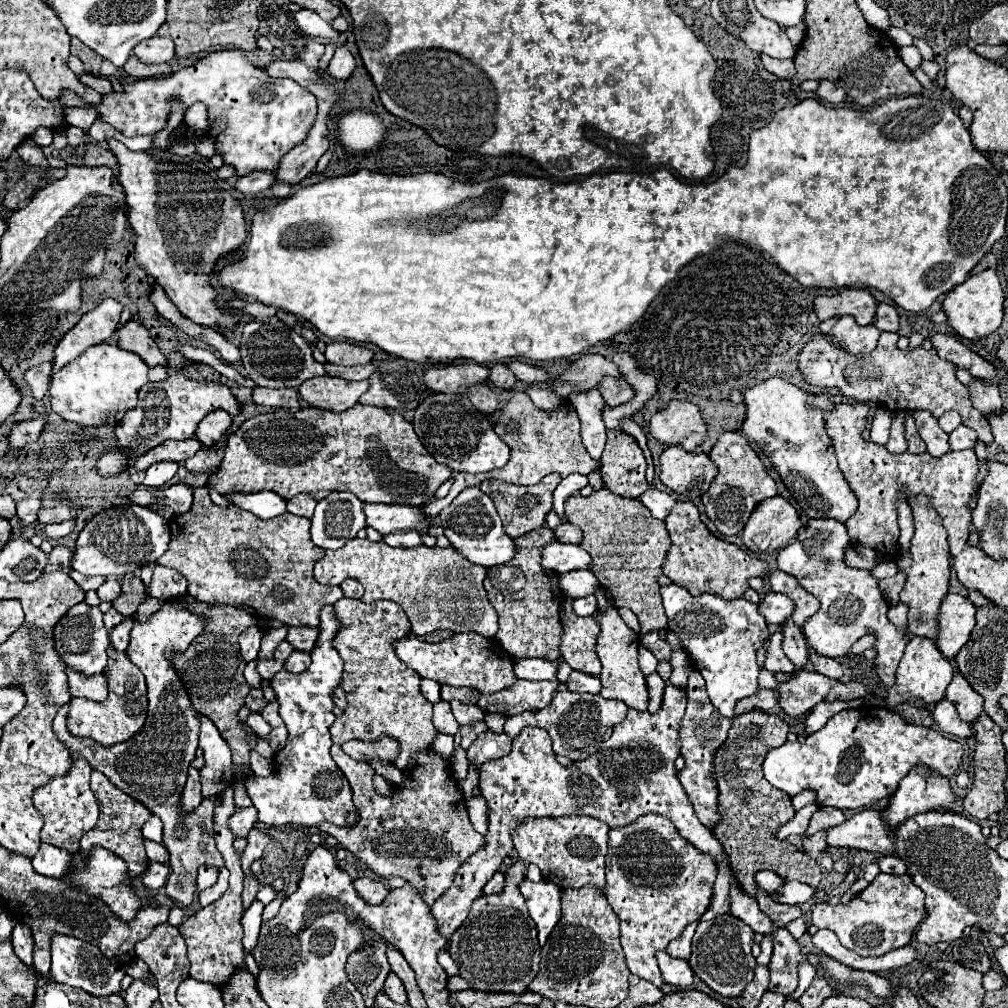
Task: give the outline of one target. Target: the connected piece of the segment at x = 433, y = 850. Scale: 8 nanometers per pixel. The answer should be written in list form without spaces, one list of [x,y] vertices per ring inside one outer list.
[[[339,745],[331,747],[333,761],[345,773],[351,783],[353,795],[363,795],[363,807],[379,807],[379,821],[375,817],[361,819],[355,827],[345,829],[345,837],[339,835],[341,827],[325,825],[325,831],[333,833],[343,847],[349,847],[373,873],[387,877],[397,875],[409,881],[423,899],[431,905],[445,893],[457,873],[457,869],[483,847],[485,837],[479,835],[469,817],[463,793],[457,787],[457,779],[449,769],[447,759],[443,759],[433,747],[425,747],[411,759],[409,767],[403,769],[403,783],[395,787],[395,795],[381,797],[373,785],[373,769],[363,761],[351,759]]]

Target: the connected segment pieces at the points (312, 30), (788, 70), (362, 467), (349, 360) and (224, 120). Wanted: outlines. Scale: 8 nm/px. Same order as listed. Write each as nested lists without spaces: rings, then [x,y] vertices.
[[[299,9],[295,13],[295,19],[297,19],[299,27],[311,38],[325,37],[325,39],[337,39],[339,37],[339,33],[327,21],[323,21],[315,11]]]
[[[761,55],[761,61],[765,65],[765,69],[781,79],[791,79],[795,75],[795,67],[793,67],[793,61],[787,59],[787,61],[777,61],[773,57],[767,57],[767,55]]]
[[[353,405],[349,411],[343,413],[331,413],[331,411],[323,411],[323,409],[315,409],[315,407],[307,407],[307,409],[299,409],[299,411],[289,411],[289,409],[277,409],[273,413],[265,413],[265,415],[255,415],[251,419],[247,419],[229,439],[225,445],[225,457],[223,463],[219,467],[219,471],[215,475],[209,477],[209,487],[217,489],[219,493],[229,493],[229,491],[261,491],[261,489],[269,489],[275,491],[277,495],[281,495],[283,499],[291,499],[299,493],[309,493],[313,499],[321,501],[325,499],[329,493],[333,491],[351,491],[357,495],[357,499],[361,499],[363,503],[399,503],[399,505],[425,505],[427,501],[431,501],[431,497],[435,495],[435,491],[453,475],[451,469],[443,467],[441,463],[437,463],[433,459],[433,455],[427,453],[427,449],[423,447],[423,443],[419,443],[419,437],[413,431],[411,421],[407,421],[401,413],[393,411],[393,415],[387,409],[381,407],[371,407],[371,405]]]
[[[331,341],[325,347],[325,359],[335,365],[367,365],[373,359],[373,351],[361,345],[353,345],[347,341]]]
[[[215,51],[167,77],[129,81],[121,93],[111,91],[103,95],[95,111],[101,121],[125,137],[155,135],[167,127],[171,97],[181,101],[183,111],[197,101],[207,107],[209,127],[205,137],[213,139],[215,153],[223,157],[225,165],[235,169],[237,177],[251,171],[275,171],[281,157],[303,143],[317,119],[317,99],[313,93],[291,79],[269,77],[263,69],[251,65],[241,51]]]

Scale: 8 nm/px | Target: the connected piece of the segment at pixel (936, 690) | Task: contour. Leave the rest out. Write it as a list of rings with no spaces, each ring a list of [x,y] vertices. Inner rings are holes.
[[[911,637],[909,645],[905,647],[905,653],[899,661],[899,667],[895,673],[895,685],[887,687],[887,693],[897,695],[903,701],[923,701],[927,707],[935,707],[945,697],[945,689],[947,689],[951,677],[953,677],[953,667],[939,653],[935,643],[925,637]]]

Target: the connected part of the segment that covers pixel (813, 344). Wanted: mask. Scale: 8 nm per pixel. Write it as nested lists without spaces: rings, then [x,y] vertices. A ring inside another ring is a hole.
[[[881,333],[877,349],[871,355],[849,355],[839,345],[831,343],[827,335],[815,335],[799,355],[799,369],[807,383],[817,387],[837,387],[845,397],[855,401],[873,401],[889,411],[915,411],[927,409],[935,417],[945,411],[957,411],[963,425],[977,431],[983,443],[993,441],[989,421],[975,411],[969,399],[969,391],[955,377],[955,365],[939,359],[935,349],[917,347],[913,351],[897,349],[897,333]]]

